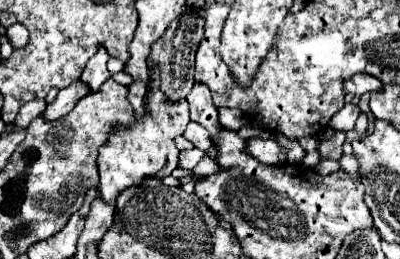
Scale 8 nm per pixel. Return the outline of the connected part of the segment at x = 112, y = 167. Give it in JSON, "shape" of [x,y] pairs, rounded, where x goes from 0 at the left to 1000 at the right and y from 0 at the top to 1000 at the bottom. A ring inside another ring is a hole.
{"shape":[[[395,263],[375,286],[370,324],[370,378],[360,409],[360,456],[335,463],[320,486],[285,486],[285,517],[265,541],[265,564],[245,579],[245,664],[250,664],[250,757],[270,780],[285,772],[305,734],[350,710],[360,687],[400,680],[410,641],[420,633],[420,672],[445,641],[450,579],[435,556],[440,525],[455,525],[465,502],[470,456],[470,394],[445,386],[425,394],[420,371],[400,347],[400,293]]]}

